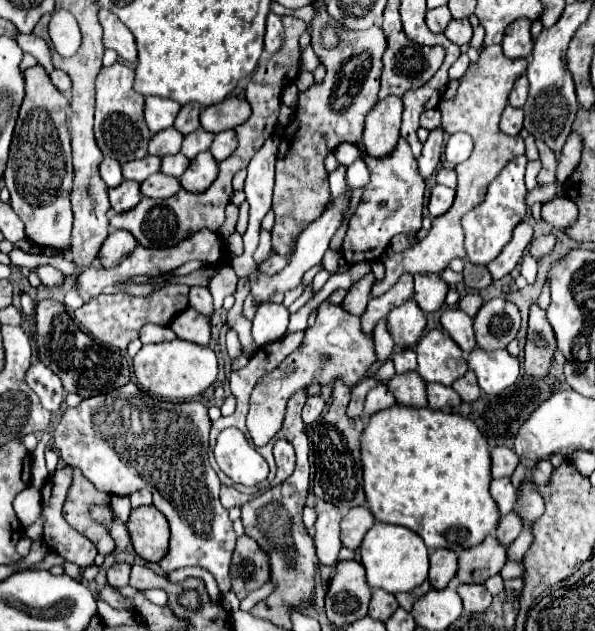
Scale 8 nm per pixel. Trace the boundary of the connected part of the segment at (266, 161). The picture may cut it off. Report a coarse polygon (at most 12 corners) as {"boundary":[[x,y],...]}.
{"boundary":[[278,136],[252,156],[246,178],[250,222],[244,254],[232,260],[238,276],[256,270],[260,222],[272,208]]}

